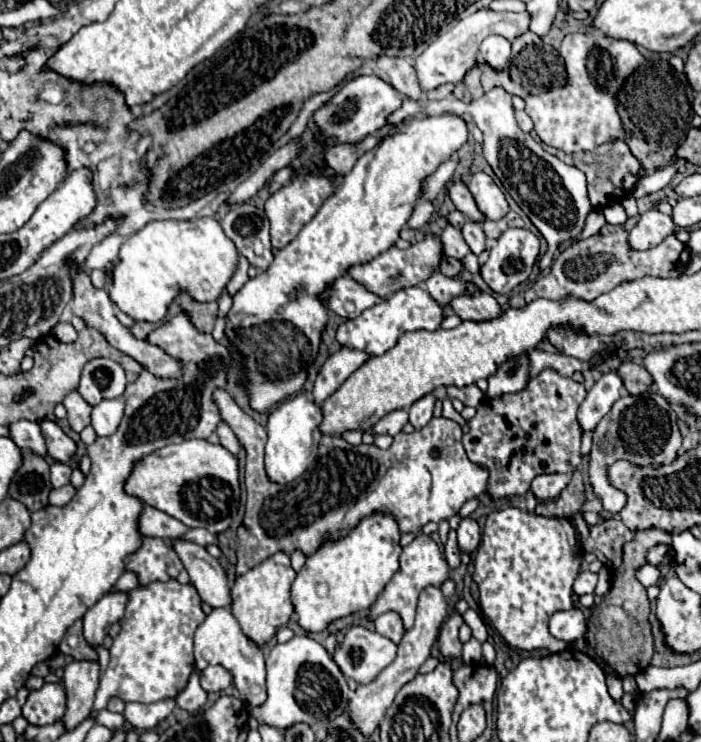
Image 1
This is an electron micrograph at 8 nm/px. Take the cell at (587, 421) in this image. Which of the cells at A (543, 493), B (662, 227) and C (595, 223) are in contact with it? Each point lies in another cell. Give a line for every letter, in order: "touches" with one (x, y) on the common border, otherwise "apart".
A: apart
B: apart
C: apart

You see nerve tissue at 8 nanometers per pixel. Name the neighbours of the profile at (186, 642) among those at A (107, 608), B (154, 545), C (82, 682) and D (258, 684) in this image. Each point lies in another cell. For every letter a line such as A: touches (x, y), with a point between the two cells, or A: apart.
A: touches (124, 608)
B: touches (158, 580)
C: touches (95, 692)
D: touches (193, 643)

